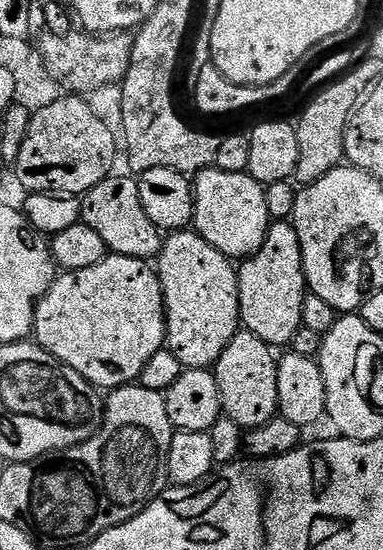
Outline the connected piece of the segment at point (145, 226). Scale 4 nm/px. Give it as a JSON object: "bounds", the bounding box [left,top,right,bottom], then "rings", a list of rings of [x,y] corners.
{"bounds":[81,175,164,262],"rings":[[[113,175],[98,187],[83,194],[81,220],[102,236],[109,252],[115,256],[138,258],[140,261],[149,262],[159,258],[164,237],[142,208],[141,196],[138,194],[139,182],[131,176],[128,177]]]}

